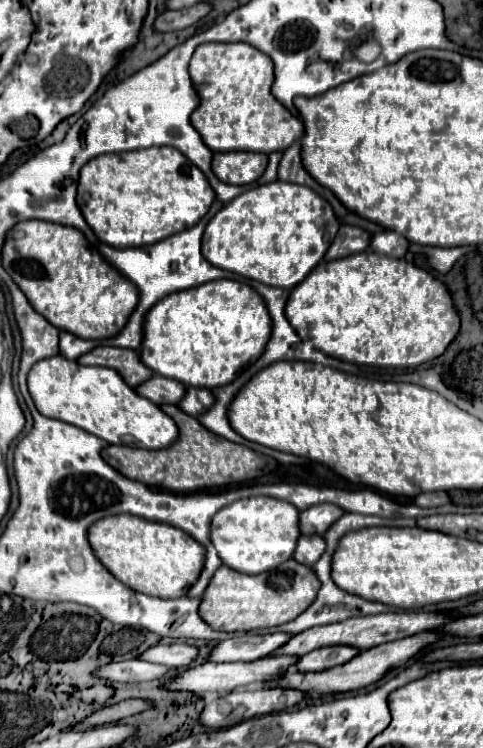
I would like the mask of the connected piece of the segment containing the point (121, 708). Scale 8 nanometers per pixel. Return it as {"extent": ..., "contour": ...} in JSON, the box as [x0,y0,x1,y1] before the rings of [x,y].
{"extent":[75,699,149,731],"contour":[[[129,699],[129,701],[123,701],[123,703],[117,703],[117,705],[111,705],[111,707],[103,707],[95,713],[91,713],[89,717],[81,719],[75,727],[75,731],[85,731],[85,729],[91,729],[91,727],[97,727],[97,725],[107,725],[107,723],[113,723],[113,721],[119,721],[123,717],[129,717],[133,713],[139,713],[143,709],[149,709],[149,701],[141,701],[141,699]]]}

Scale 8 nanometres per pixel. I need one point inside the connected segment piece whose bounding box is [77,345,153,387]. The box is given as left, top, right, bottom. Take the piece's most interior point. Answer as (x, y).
(126, 362)

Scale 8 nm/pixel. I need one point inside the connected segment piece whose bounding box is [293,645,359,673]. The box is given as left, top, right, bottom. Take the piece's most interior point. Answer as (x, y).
(320, 659)

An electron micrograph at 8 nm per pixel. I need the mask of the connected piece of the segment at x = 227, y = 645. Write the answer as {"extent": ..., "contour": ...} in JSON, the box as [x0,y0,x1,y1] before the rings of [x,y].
{"extent":[207,633,291,663],"contour":[[[245,633],[241,637],[231,637],[227,641],[217,643],[207,655],[207,661],[213,661],[213,663],[255,661],[269,655],[279,645],[285,645],[289,639],[291,639],[289,633],[273,633],[273,635]]]}

